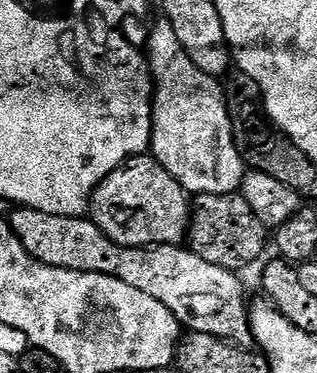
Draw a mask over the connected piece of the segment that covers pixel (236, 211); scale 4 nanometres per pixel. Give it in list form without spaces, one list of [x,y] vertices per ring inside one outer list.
[[[239,194],[232,195],[198,195],[192,200],[189,212],[189,230],[187,247],[203,261],[219,265],[234,273],[241,273],[265,251],[267,228],[259,217],[255,217],[251,205]]]

